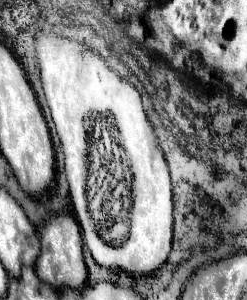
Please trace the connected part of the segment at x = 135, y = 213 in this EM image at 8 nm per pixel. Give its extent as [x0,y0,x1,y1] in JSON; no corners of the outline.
[36,33,174,279]

